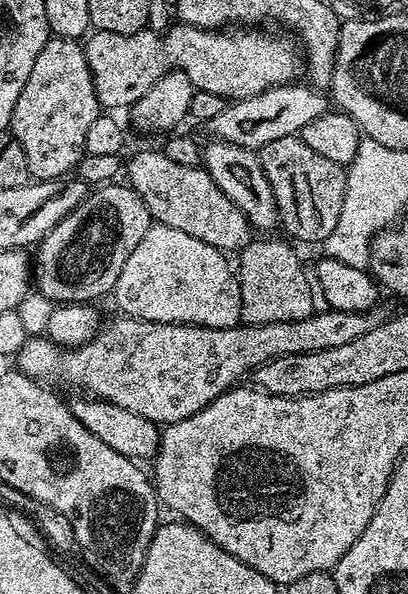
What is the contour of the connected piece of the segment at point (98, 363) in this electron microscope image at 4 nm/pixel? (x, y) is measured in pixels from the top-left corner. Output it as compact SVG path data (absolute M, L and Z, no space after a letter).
M329 308L315 312L304 320L277 322L276 324L260 324L247 326L239 324L223 330L193 325L174 325L172 323L146 322L118 316L115 322L101 327L90 341L80 345L63 348L46 336L30 336L16 355L17 369L27 374L34 381L43 384L58 382L62 386L75 386L78 392L85 392L92 398L103 398L105 402L116 404L128 412L136 412L136 416L144 416L159 424L179 422L196 412L200 412L212 400L220 397L225 390L231 389L243 381L242 378L255 368L263 366L268 360L279 358L285 354L303 354L304 352L320 352L324 348L340 348L340 344L364 336L364 332L372 332L380 323L385 322L388 314L382 308L365 310L364 312L340 312Z

